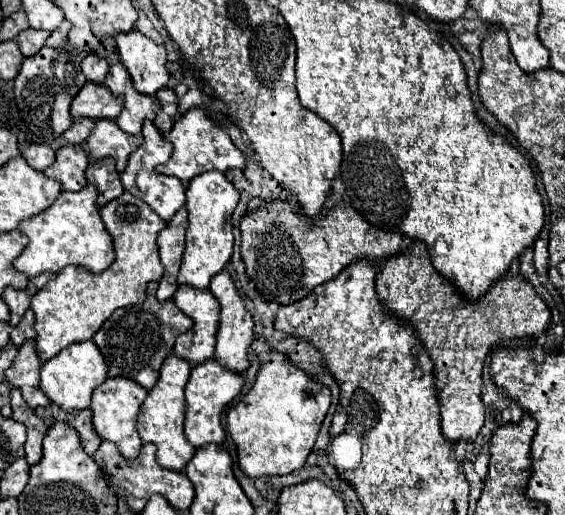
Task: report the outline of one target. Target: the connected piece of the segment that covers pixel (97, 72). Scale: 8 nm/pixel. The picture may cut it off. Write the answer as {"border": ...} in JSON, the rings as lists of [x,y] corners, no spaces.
{"border":[[[87,55],[87,57],[83,59],[83,63],[81,63],[81,69],[83,69],[83,75],[85,75],[85,79],[87,79],[89,83],[99,85],[99,83],[103,83],[103,79],[105,79],[105,75],[107,75],[109,65],[107,65],[105,59],[101,59],[101,57],[97,57],[97,55]]]}

